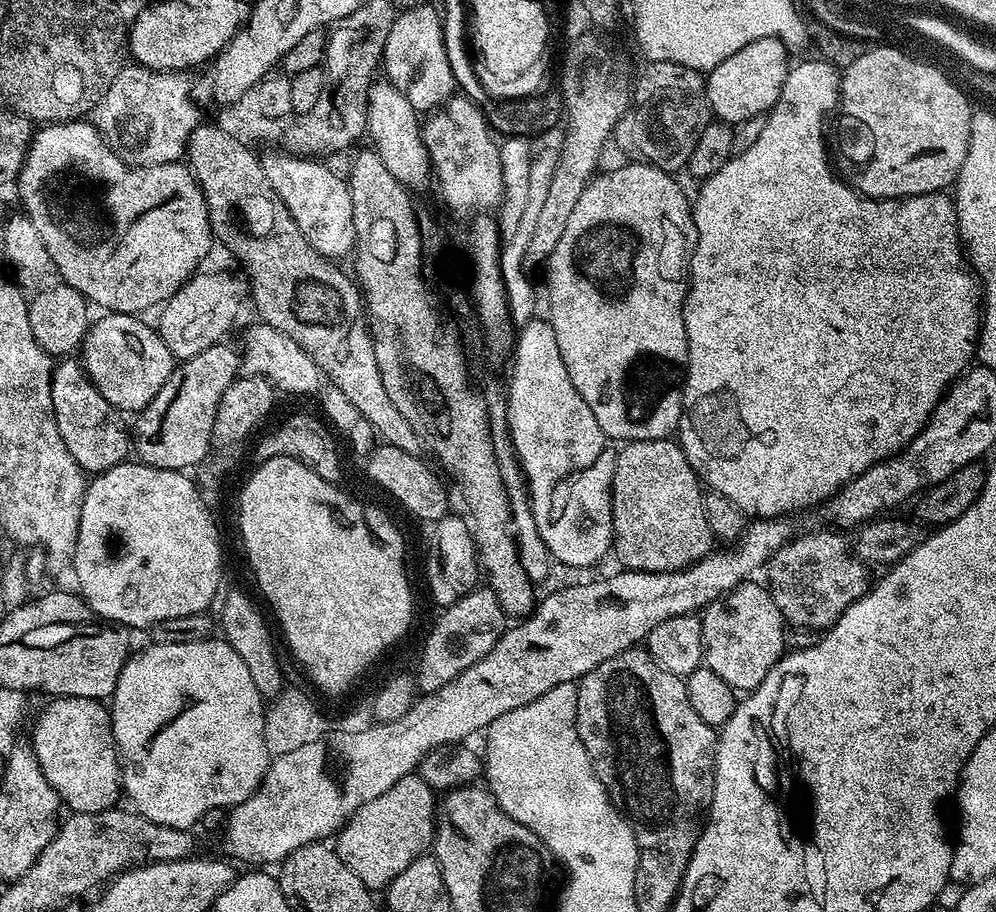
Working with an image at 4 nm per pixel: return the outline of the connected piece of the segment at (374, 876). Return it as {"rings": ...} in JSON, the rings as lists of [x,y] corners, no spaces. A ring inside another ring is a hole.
{"rings":[[[418,774],[403,776],[386,794],[378,794],[378,798],[366,802],[348,817],[335,837],[334,847],[342,862],[362,878],[366,887],[384,890],[410,862],[429,851],[437,819],[438,796],[434,789]]]}

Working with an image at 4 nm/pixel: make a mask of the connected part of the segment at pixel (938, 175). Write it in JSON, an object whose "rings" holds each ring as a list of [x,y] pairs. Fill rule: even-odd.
{"rings":[[[896,46],[872,47],[865,50],[862,58],[854,58],[854,62],[843,69],[839,103],[848,104],[848,112],[856,112],[856,116],[868,120],[872,132],[876,132],[876,164],[872,164],[872,172],[864,176],[868,196],[874,200],[899,200],[902,196],[921,196],[951,189],[960,176],[962,162],[966,162],[974,108],[968,105],[963,90],[954,81],[947,80],[934,65],[923,64]]]}

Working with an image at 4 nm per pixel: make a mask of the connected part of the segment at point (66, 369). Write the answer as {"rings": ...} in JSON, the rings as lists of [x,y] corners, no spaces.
{"rings":[[[64,358],[52,369],[52,405],[54,406],[54,418],[58,422],[58,434],[62,434],[62,442],[66,442],[66,450],[83,468],[85,473],[99,474],[110,470],[114,466],[125,463],[130,456],[130,432],[124,429],[125,417],[98,391],[88,375],[84,373],[83,363],[76,358]]]}

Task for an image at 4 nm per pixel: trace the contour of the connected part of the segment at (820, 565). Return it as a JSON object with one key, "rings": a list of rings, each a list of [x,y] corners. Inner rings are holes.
{"rings":[[[810,532],[806,536],[797,535],[783,544],[768,559],[766,587],[772,593],[774,606],[784,615],[785,621],[796,628],[820,628],[827,630],[838,622],[838,618],[858,598],[862,598],[870,587],[869,569],[856,559],[853,549],[836,532]]]}

